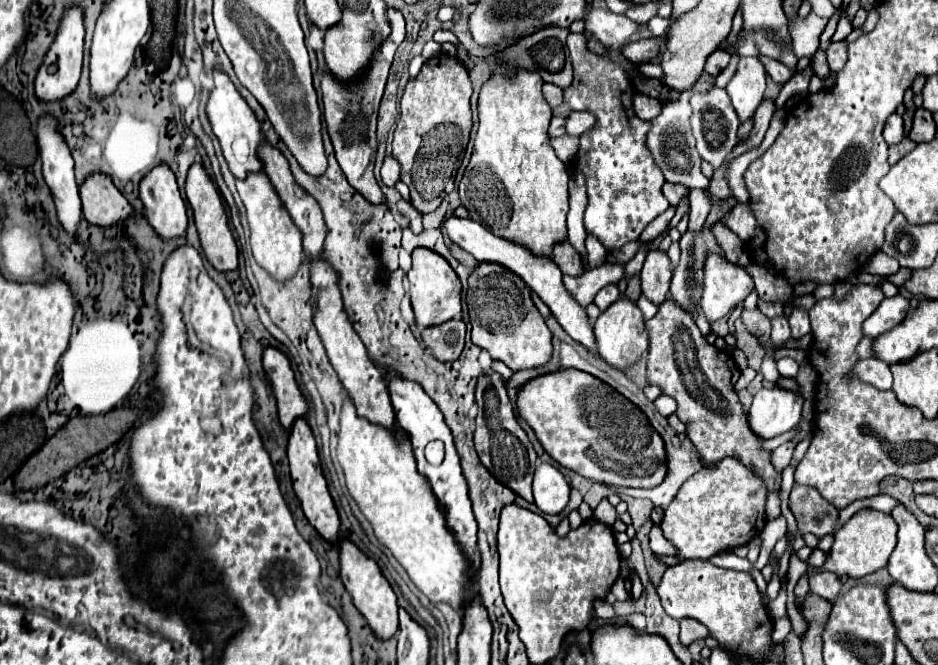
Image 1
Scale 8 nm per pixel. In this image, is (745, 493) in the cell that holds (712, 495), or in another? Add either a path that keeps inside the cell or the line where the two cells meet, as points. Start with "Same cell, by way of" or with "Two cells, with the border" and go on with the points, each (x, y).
Same cell, by way of (729, 494)

